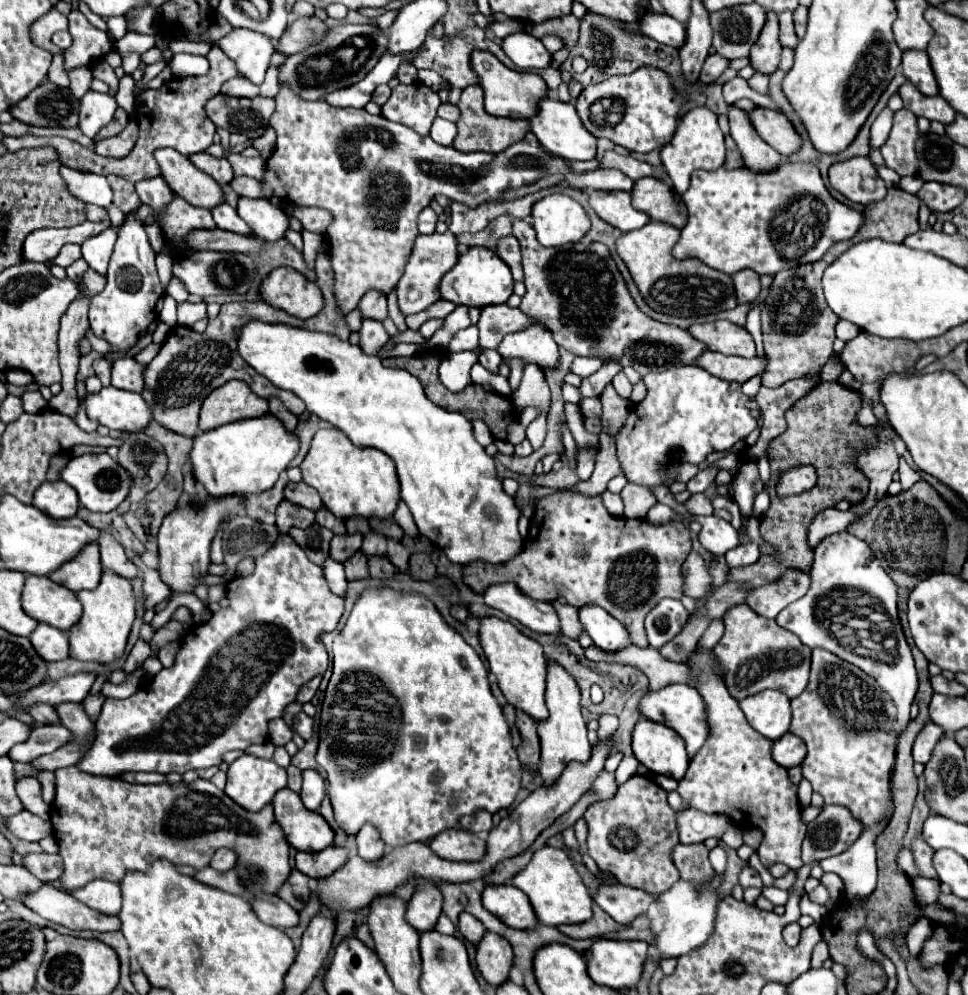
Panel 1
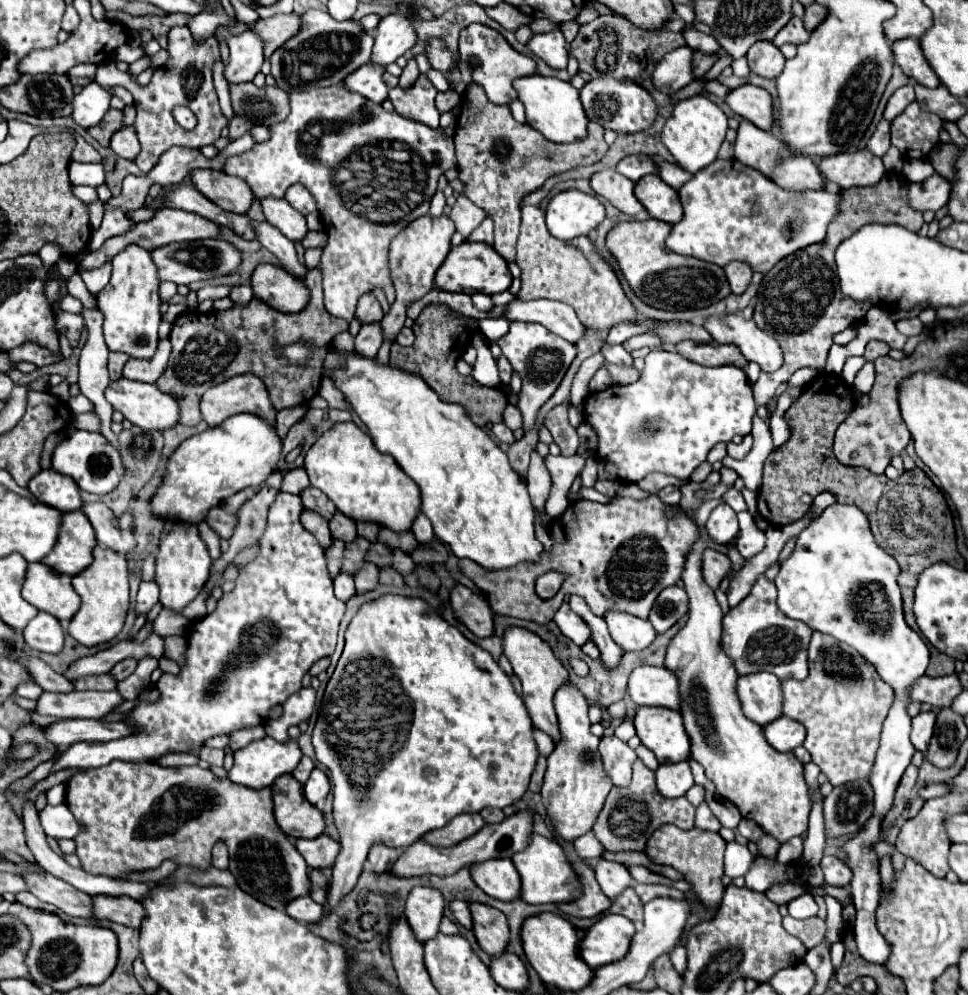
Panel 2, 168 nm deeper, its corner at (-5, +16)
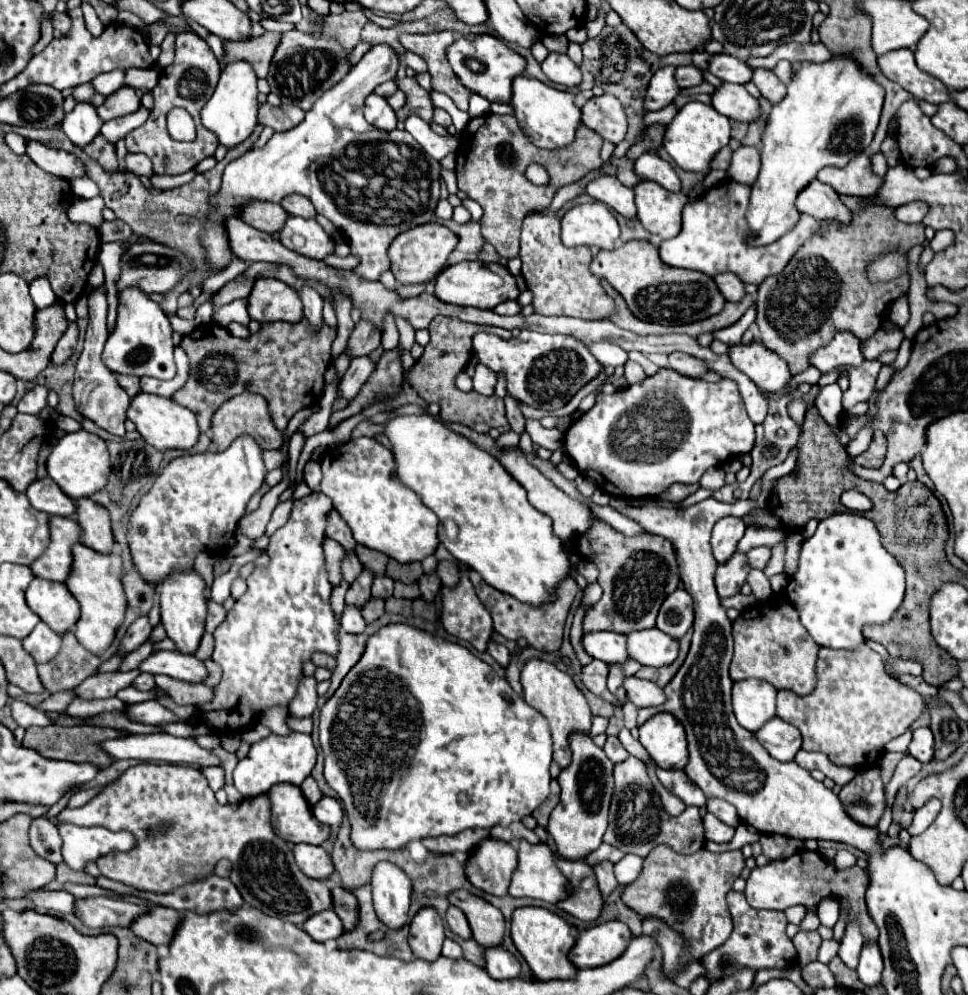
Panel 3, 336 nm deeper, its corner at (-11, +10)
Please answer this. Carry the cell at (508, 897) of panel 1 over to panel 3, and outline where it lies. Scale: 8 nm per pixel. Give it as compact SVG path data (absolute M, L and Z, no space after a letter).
M484 838L464 864L466 878L488 894L508 894L508 882L516 868L516 848L498 838Z

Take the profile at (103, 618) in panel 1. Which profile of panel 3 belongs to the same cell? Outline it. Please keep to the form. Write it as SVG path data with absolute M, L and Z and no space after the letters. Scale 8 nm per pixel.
M84 544L72 546L72 568L64 584L70 590L70 594L78 600L82 610L74 634L78 642L92 654L102 654L112 644L112 638L120 622L124 620L126 598L120 586L120 570L122 570L122 558L118 554L100 554Z

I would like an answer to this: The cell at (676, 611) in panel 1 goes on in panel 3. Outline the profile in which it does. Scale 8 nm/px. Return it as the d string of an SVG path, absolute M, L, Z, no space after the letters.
M676 588L660 606L656 628L670 634L672 638L682 638L694 622L692 598L684 588Z

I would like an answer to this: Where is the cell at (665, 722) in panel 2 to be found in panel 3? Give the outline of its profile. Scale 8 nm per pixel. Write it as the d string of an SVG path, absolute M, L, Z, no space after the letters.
M658 712L640 726L640 744L664 770L682 770L688 762L684 726L668 712Z

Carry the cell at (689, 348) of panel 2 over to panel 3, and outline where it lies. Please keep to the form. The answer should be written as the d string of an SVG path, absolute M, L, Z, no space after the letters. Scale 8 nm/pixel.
M678 352L668 354L668 368L672 368L674 372L682 376L690 376L690 378L696 378L708 370L704 362L696 362L696 358L692 358L690 354L678 354Z

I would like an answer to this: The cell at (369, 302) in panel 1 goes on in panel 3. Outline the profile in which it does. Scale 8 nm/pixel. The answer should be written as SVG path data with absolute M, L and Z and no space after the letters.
M360 320L360 322L354 326L354 330L352 330L344 352L346 352L350 358L368 356L368 354L372 354L372 352L380 346L380 340L382 340L380 332L378 332L370 322Z

